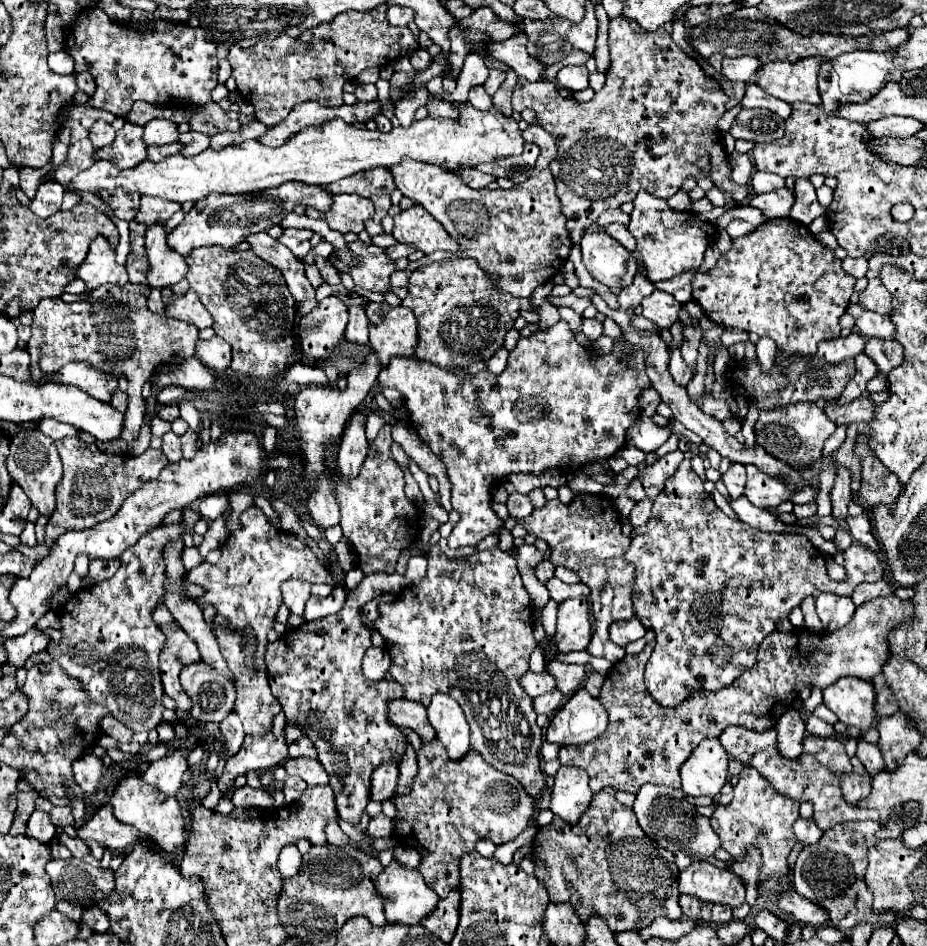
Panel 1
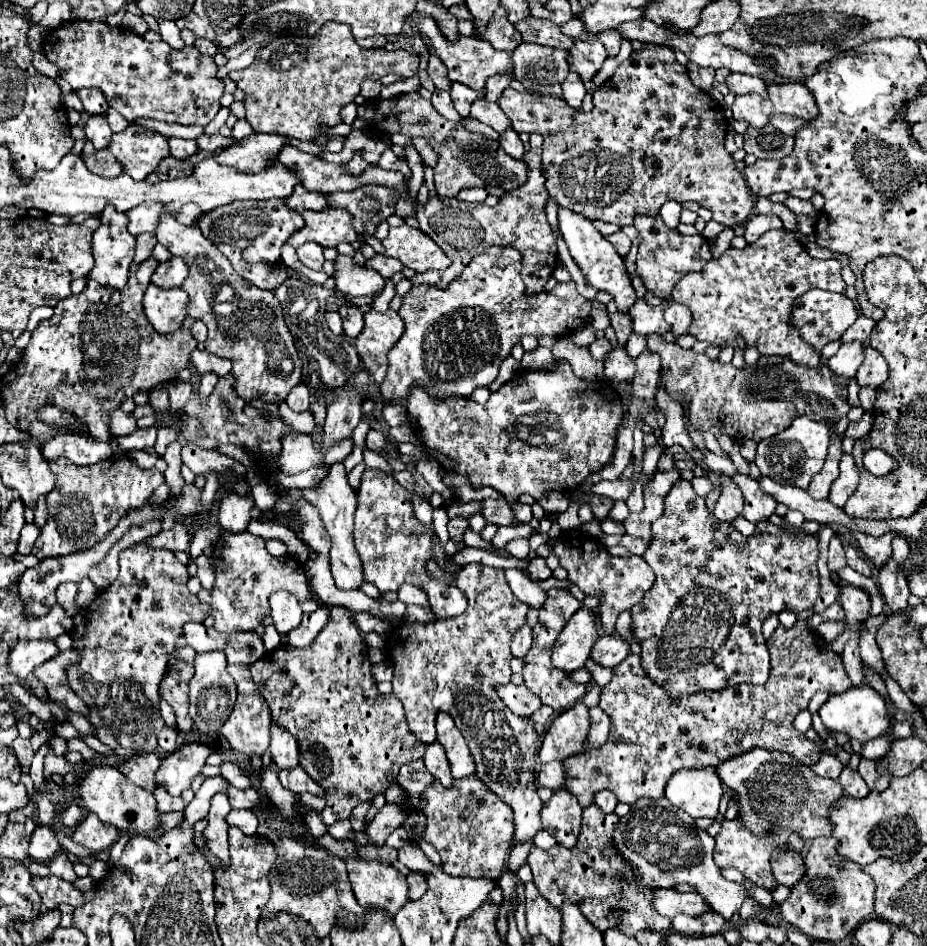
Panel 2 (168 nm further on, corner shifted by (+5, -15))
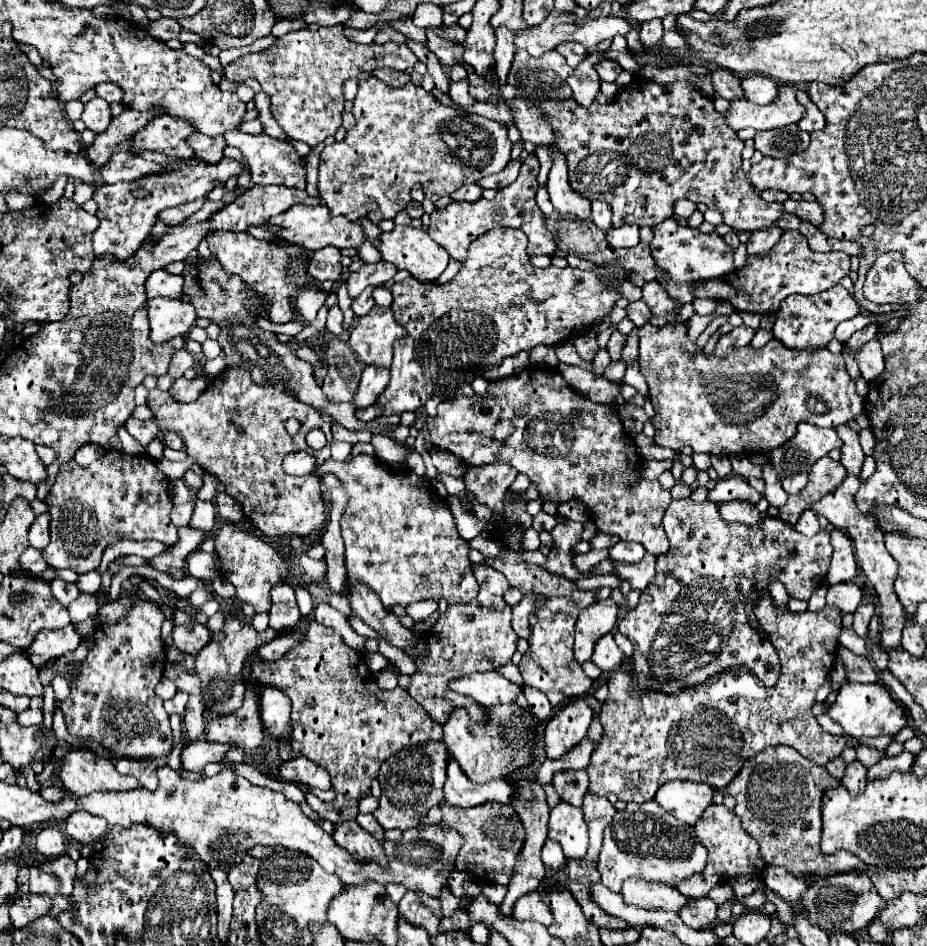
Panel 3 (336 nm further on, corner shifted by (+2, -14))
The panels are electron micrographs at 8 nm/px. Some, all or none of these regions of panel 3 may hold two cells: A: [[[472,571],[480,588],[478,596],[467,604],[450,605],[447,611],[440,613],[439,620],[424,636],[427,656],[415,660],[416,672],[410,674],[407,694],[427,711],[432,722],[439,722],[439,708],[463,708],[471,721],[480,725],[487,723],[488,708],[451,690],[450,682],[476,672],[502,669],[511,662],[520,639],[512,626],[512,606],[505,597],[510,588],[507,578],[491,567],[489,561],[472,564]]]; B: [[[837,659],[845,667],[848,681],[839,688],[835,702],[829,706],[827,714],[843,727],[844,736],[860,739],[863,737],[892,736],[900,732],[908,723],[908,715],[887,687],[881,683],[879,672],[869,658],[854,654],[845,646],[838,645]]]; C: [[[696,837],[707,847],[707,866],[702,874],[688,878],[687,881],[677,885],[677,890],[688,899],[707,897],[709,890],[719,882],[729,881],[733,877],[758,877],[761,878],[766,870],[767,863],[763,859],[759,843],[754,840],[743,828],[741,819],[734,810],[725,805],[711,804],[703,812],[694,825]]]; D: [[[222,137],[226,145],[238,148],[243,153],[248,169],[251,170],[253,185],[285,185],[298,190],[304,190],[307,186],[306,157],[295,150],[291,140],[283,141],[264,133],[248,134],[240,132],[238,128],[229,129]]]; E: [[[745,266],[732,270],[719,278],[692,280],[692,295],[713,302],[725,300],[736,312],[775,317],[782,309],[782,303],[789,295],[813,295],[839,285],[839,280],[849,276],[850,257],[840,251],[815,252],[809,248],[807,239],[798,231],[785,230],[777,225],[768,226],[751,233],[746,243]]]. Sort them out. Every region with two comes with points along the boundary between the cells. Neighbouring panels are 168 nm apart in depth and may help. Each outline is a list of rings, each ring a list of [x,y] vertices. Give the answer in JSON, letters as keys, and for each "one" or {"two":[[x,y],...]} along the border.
{"A":"one","B":{"two":[[879,680],[871,682],[848,681]]},"C":"one","D":"one","E":{"two":[[784,231],[765,252],[759,254],[748,253]]}}

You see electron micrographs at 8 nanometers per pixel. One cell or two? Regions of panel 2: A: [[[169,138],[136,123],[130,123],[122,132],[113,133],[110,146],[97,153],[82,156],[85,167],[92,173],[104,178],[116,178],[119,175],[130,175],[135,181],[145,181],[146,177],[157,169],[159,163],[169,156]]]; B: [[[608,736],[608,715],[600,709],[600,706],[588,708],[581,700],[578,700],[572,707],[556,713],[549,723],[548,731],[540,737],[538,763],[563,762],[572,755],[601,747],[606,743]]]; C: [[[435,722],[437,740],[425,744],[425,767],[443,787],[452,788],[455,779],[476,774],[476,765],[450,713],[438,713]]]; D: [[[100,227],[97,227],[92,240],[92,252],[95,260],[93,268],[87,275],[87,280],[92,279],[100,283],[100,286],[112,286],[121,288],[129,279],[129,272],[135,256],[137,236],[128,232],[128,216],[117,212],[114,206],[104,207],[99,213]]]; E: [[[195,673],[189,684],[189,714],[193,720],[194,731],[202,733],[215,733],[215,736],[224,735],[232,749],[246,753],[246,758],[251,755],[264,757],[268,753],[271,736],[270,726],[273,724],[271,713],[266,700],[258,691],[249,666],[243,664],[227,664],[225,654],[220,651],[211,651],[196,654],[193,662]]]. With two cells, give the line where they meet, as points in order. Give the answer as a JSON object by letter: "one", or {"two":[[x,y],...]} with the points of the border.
{"A":{"two":[[107,147],[111,155],[122,167],[124,173]]},"B":{"two":[[589,708],[590,729],[583,746],[583,751]]},"C":{"two":[[436,742],[443,747],[451,776],[454,779]]},"D":"one","E":{"two":[[227,664],[227,672],[235,682],[236,698],[231,713],[218,729],[219,734]]}}

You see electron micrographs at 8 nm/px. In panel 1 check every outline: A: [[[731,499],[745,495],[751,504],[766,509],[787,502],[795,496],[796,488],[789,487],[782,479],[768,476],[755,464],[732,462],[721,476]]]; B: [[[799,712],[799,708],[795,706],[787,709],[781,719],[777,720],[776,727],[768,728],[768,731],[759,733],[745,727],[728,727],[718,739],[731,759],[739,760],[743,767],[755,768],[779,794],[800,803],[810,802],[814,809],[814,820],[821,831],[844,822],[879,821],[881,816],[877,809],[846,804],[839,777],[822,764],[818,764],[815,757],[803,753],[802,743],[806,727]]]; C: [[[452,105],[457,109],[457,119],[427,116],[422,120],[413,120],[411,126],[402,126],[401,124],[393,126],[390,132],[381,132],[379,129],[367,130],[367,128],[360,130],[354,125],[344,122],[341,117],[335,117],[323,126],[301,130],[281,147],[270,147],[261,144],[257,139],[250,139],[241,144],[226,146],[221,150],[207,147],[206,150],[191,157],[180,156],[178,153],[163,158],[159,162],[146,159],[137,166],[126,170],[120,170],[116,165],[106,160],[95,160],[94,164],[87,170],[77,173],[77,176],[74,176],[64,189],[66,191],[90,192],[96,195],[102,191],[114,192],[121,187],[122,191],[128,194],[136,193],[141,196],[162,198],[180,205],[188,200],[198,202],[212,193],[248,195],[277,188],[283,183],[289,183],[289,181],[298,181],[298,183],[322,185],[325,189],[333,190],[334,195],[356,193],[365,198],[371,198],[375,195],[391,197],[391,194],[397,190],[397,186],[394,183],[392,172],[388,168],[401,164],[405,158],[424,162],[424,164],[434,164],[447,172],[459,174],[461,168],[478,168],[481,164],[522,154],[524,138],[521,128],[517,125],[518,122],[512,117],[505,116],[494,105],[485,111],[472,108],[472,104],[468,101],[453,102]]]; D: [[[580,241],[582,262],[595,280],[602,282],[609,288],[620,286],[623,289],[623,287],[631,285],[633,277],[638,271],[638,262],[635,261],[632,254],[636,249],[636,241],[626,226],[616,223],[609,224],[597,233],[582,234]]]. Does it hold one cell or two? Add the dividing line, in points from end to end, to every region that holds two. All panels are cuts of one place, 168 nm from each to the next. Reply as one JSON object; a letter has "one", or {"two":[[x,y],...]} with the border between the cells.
{"A":{"two":[[745,465],[745,480],[744,494]]},"B":{"two":[[776,727],[777,750],[788,758],[795,758],[802,753]]},"C":{"two":[[387,169],[382,166],[374,167],[322,185]]},"D":{"two":[[603,230],[617,240],[631,253]]}}

